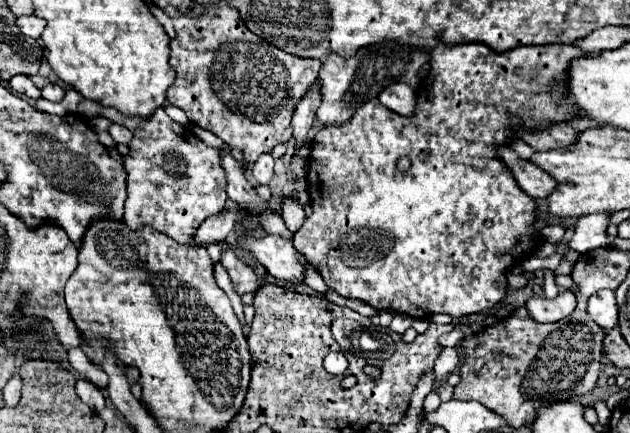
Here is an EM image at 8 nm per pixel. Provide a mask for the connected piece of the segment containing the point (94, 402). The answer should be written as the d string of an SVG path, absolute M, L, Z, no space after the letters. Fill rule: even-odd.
M76 380L76 392L80 396L80 400L84 404L88 404L94 412L100 412L104 410L104 396L102 396L102 390L86 380Z

